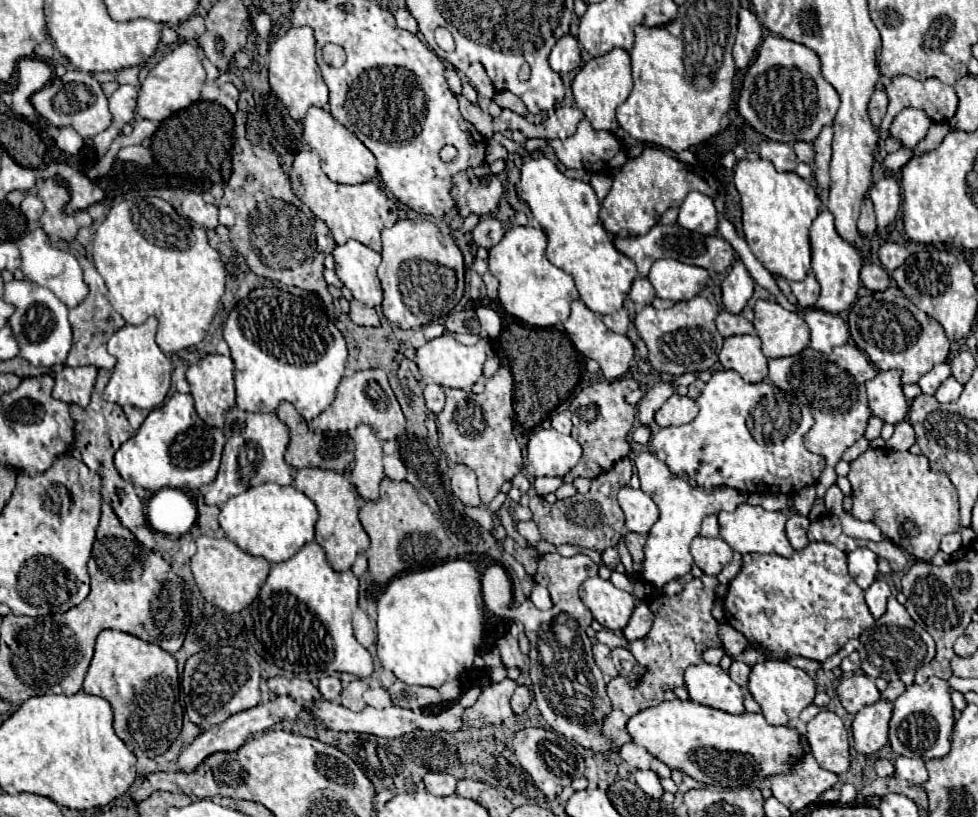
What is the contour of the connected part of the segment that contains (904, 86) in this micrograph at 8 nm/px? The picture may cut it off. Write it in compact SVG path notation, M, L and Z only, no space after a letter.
M895 77L889 87L885 87L889 95L889 109L879 125L881 131L889 131L897 113L907 107L923 109L933 121L951 121L957 111L957 93L951 85L941 83L939 79L917 81L913 77Z

